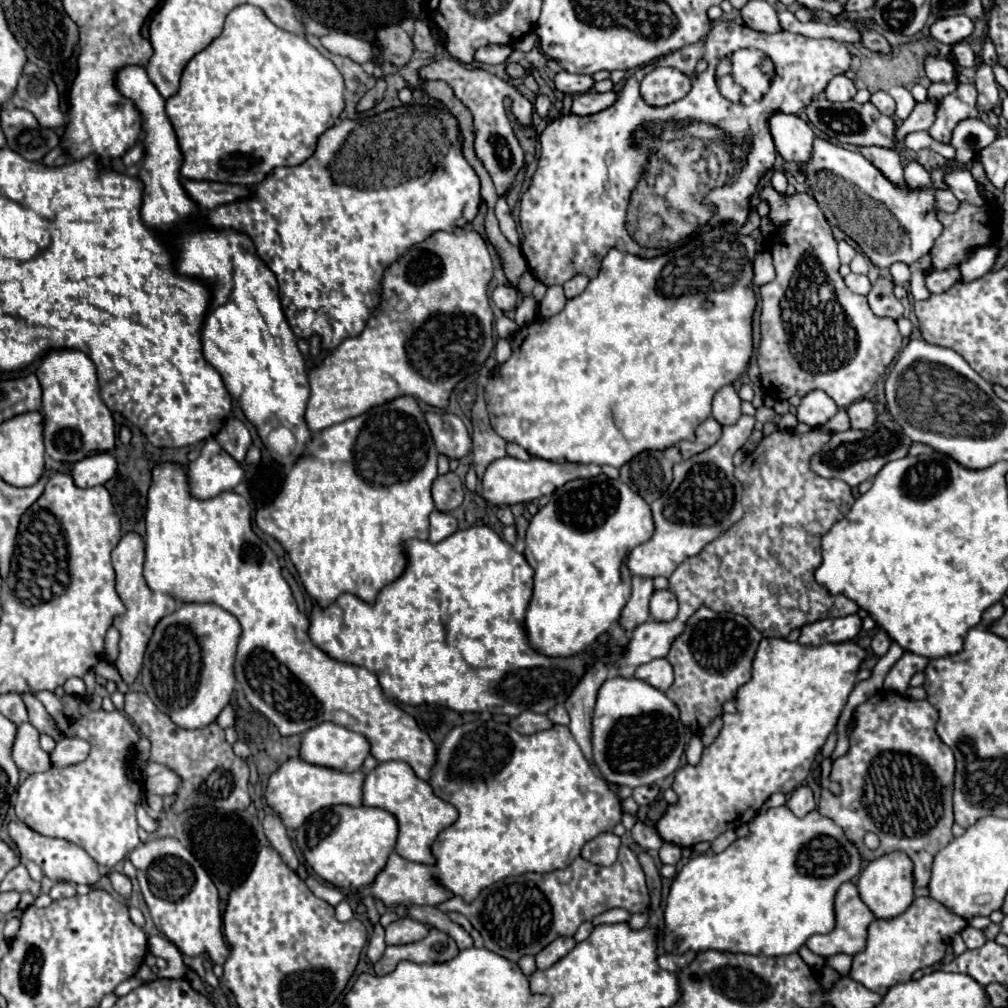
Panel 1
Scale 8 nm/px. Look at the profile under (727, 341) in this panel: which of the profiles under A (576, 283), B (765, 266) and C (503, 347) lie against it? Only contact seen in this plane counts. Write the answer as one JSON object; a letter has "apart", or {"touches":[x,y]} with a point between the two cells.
{"A":{"touches":[582,292]},"B":{"touches":[753,268]},"C":{"touches":[510,356]}}

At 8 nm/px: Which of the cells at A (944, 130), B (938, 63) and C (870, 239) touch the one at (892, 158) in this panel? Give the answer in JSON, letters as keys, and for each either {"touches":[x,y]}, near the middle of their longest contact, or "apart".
{"A":"apart","B":"apart","C":{"touches":[879,170]}}

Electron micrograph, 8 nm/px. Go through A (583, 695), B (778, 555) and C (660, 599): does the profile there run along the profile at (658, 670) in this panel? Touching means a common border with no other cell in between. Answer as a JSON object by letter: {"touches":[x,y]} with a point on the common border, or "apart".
{"A":"apart","B":{"touches":[647,662]},"C":"apart"}

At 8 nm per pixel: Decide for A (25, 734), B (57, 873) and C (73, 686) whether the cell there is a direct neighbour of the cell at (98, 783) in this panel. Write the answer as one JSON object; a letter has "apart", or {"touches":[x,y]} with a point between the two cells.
{"A":{"touches":[39,772]},"B":{"touches":[59,838]},"C":{"touches":[75,694]}}

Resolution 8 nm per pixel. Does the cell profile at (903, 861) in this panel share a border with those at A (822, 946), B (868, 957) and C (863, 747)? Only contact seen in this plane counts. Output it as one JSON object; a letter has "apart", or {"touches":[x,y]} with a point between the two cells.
{"A":{"touches":[863,900]},"B":{"touches":[896,914]},"C":{"touches":[907,856]}}

